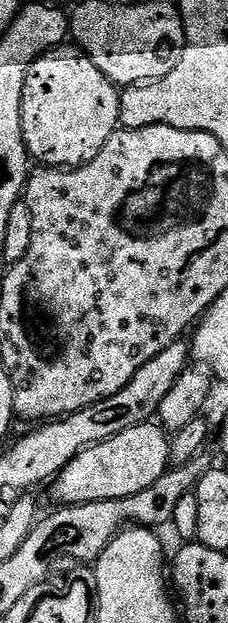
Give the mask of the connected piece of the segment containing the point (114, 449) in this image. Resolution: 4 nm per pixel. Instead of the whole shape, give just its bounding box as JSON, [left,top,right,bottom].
[52,422,169,506]

